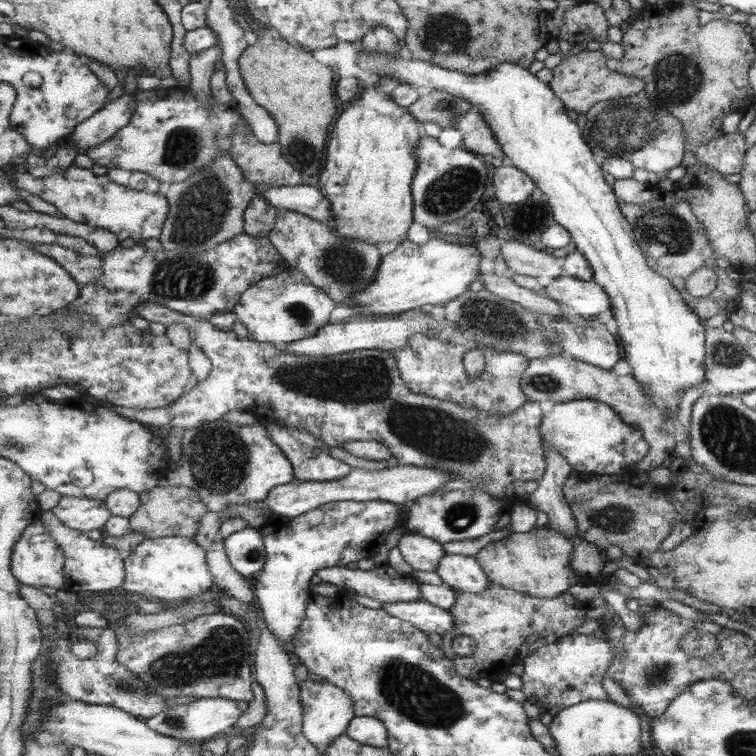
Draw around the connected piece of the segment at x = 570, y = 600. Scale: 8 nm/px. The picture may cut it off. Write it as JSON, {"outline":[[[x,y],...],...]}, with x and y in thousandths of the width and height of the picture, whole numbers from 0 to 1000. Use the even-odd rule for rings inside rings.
{"outline":[[[647,770],[647,778],[642,783],[604,782],[604,796],[597,804],[602,816],[602,831],[597,836],[585,840],[583,857],[589,866],[599,872],[603,886],[622,899],[646,898],[649,903],[660,901],[667,890],[673,890],[672,884],[687,874],[687,854],[694,852],[694,844],[713,839],[714,844],[728,847],[735,843],[751,843],[761,831],[766,831],[775,816],[770,815],[772,806],[780,799],[772,800],[758,786],[747,782],[742,788],[709,790],[694,784],[668,778],[668,774]],[[602,841],[624,841],[631,849],[631,858],[626,866],[610,868],[599,860]]]}

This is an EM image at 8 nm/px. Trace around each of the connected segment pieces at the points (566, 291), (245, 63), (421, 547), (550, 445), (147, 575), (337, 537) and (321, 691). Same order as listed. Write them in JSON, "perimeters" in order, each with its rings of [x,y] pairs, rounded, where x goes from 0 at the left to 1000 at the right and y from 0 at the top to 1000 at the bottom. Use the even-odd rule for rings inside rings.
{"perimeters":[[[[745,365],[721,381],[724,392],[747,402],[750,407],[772,418],[787,422],[798,413],[811,411],[808,393],[787,372],[770,372],[761,366]]],[[[343,38],[340,54],[316,77],[321,106],[335,130],[364,156],[370,169],[369,190],[382,214],[406,233],[422,233],[434,201],[435,169],[446,156],[440,90],[421,81],[411,67],[377,53],[361,50],[358,38]]],[[[537,704],[525,724],[546,754],[575,757],[589,735],[586,720],[557,706]]],[[[771,528],[771,529],[755,529],[753,532],[735,533],[731,541],[725,545],[718,553],[718,558],[716,558],[716,575],[718,575],[718,594],[721,594],[721,603],[724,603],[724,597],[726,594],[731,594],[731,597],[737,597],[758,615],[761,626],[766,626],[775,630],[790,630],[790,628],[824,628],[827,622],[832,622],[832,619],[837,619],[837,616],[843,616],[860,597],[860,587],[857,582],[853,582],[852,571],[848,571],[847,566],[843,566],[840,562],[829,561],[824,553],[821,553],[820,546],[815,544],[815,541],[808,540],[804,534],[800,534],[798,530],[792,529],[782,529],[782,528]]],[[[217,709],[213,712],[193,712],[176,730],[165,735],[167,766],[164,780],[179,783],[177,791],[189,791],[189,798],[213,795],[218,802],[230,802],[249,796],[253,788],[269,786],[275,780],[286,780],[284,765],[275,747],[274,726],[269,725],[257,712],[243,709]]],[[[511,661],[433,665],[390,685],[360,680],[345,697],[354,743],[336,769],[340,796],[358,835],[380,854],[388,849],[413,788],[411,765],[426,751],[459,749],[492,735],[528,693],[528,669]]],[[[407,901],[398,910],[398,930],[402,938],[401,970],[402,974],[427,995],[450,976],[459,971],[462,958],[471,948],[470,937],[464,921],[460,921],[452,910],[430,901],[425,905]]]]}

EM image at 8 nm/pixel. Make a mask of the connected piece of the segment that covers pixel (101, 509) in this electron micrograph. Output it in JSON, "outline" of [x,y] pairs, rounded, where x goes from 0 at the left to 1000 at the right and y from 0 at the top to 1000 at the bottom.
{"outline":[[[83,655],[70,677],[81,690],[114,705],[118,701],[138,698],[148,685],[148,677],[138,663],[112,657]]]}

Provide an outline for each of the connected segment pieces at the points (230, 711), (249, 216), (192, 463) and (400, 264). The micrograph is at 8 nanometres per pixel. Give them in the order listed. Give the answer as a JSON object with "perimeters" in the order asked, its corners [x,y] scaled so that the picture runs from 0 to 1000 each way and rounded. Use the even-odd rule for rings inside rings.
{"perimeters":[[[[271,923],[258,926],[250,931],[225,935],[220,942],[193,952],[197,963],[218,974],[229,974],[235,979],[253,981],[272,981],[302,968],[311,962],[321,943],[313,929],[295,923]]],[[[340,259],[323,284],[323,308],[331,312],[351,313],[361,304],[369,276],[349,270],[347,259]]],[[[290,554],[263,565],[243,567],[239,579],[242,610],[216,634],[213,643],[247,643],[261,648],[278,676],[292,677],[300,669],[325,669],[329,664],[349,664],[361,646],[390,635],[382,604],[356,577],[347,558],[316,563]]],[[[574,313],[558,324],[541,320],[541,317],[533,319],[519,335],[508,339],[503,357],[496,365],[496,373],[491,378],[485,378],[480,386],[470,389],[467,398],[472,401],[471,411],[483,417],[515,417],[556,411],[557,405],[562,405],[562,402],[589,405],[593,399],[618,386],[628,370],[635,370],[638,365],[636,347],[639,347],[639,339],[626,321],[606,323]]]]}

